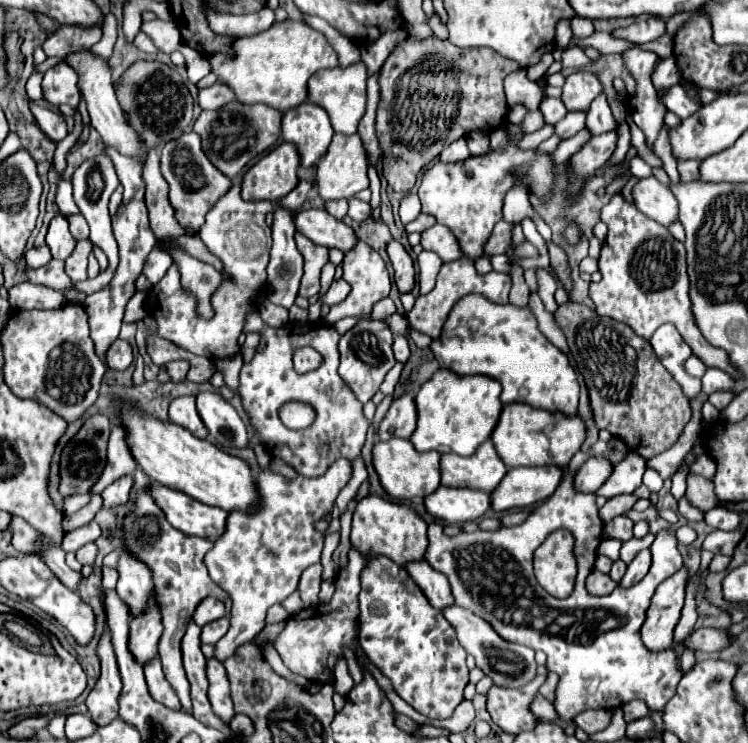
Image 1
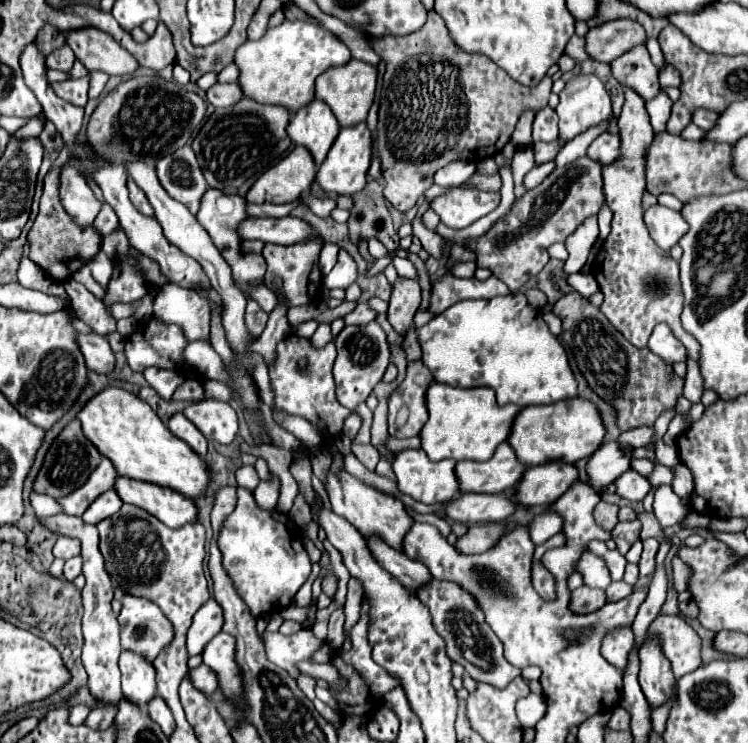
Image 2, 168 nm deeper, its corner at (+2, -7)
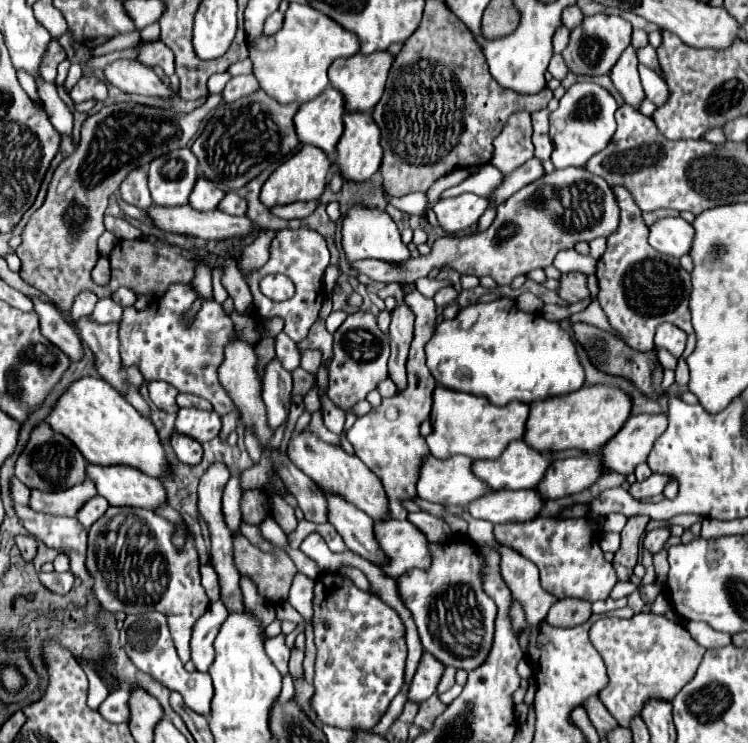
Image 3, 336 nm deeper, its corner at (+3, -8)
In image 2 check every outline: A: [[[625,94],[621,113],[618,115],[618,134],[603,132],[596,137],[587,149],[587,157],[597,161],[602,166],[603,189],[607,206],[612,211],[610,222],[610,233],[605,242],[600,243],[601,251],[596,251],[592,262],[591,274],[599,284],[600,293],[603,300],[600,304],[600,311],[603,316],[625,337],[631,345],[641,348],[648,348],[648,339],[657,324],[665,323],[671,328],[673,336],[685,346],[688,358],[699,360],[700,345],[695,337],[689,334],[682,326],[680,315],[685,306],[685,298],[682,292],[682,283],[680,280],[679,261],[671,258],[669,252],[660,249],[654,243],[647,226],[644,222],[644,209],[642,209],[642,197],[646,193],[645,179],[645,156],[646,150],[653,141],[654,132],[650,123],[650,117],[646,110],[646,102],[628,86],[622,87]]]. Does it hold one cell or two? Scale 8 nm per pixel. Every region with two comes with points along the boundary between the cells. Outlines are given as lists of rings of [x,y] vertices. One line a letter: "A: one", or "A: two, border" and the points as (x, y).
A: two, border (619, 133), (620, 154), (614, 161), (602, 166)

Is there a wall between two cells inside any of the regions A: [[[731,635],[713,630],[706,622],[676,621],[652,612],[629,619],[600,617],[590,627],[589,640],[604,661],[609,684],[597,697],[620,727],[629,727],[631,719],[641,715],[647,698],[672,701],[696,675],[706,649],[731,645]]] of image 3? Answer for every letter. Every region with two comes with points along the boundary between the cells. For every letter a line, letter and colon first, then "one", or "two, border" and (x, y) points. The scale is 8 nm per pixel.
A: two, border (684, 622), (683, 624), (687, 631), (706, 648)

